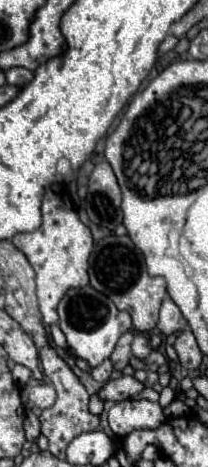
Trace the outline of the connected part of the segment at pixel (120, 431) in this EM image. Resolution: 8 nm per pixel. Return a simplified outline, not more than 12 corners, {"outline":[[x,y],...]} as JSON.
{"outline":[[123,400],[109,410],[109,426],[125,438],[155,430],[163,408],[149,400]]}

